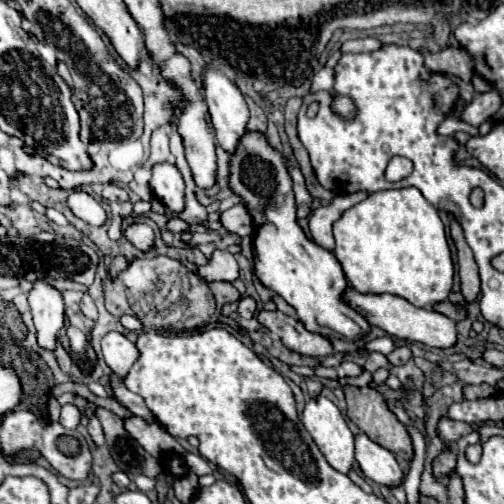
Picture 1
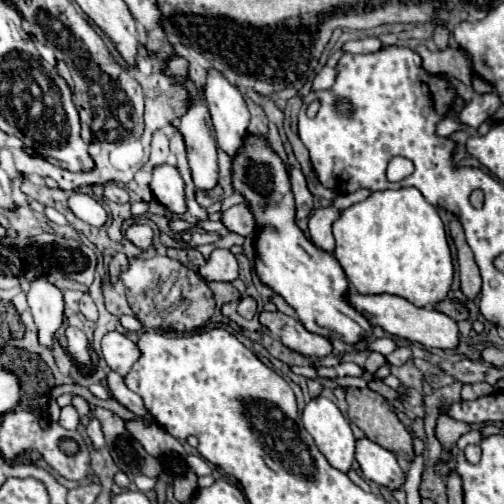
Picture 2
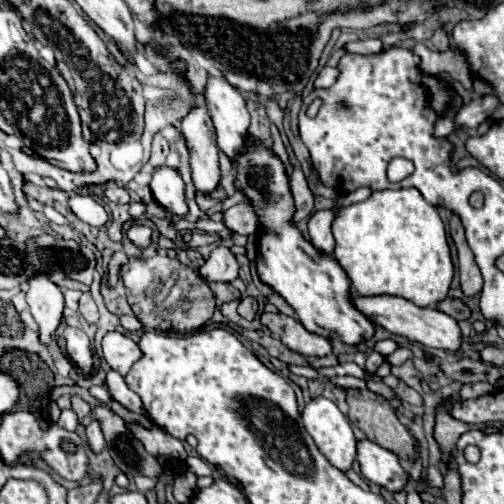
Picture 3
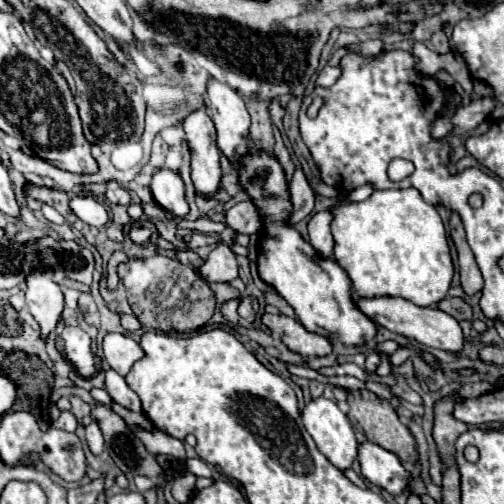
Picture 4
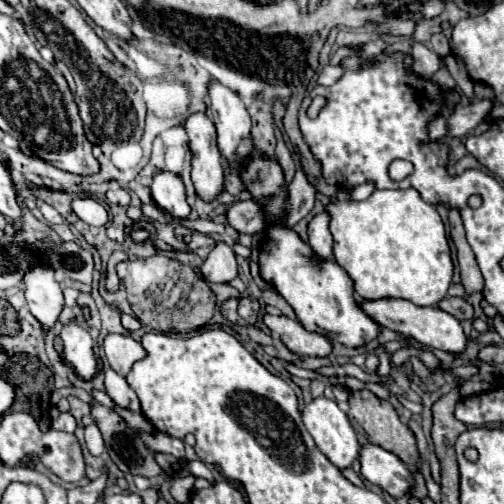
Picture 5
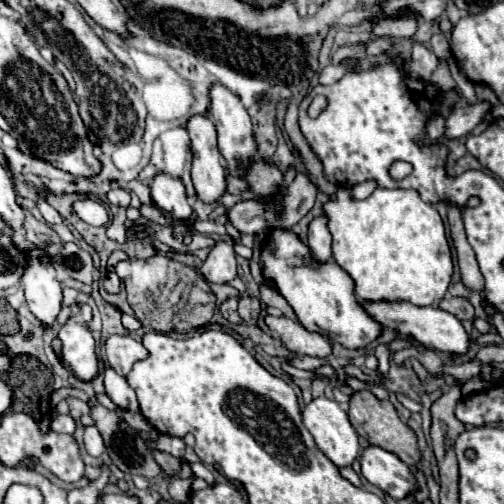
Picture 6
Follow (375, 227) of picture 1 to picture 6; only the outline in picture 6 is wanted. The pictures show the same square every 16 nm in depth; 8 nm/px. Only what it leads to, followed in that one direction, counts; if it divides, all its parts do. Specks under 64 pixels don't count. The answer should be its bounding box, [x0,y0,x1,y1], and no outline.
[324,188,452,306]

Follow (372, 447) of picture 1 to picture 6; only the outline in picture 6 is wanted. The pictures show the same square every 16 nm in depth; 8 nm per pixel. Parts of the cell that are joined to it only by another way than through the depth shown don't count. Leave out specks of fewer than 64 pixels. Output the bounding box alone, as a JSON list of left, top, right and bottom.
[360,444,416,500]

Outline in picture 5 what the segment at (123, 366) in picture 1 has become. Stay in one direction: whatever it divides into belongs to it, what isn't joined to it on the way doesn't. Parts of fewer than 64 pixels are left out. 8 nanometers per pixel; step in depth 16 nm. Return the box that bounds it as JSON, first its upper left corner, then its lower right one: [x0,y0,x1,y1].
[104,334,146,376]

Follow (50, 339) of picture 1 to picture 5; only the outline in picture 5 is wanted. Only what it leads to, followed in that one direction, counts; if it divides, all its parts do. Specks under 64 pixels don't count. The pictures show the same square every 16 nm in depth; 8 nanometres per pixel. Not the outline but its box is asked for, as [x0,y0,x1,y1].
[24,266,64,334]

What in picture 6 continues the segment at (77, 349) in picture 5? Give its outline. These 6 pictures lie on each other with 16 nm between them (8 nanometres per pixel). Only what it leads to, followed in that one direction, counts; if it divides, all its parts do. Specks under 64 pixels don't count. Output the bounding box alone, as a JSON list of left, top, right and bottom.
[58,304,98,380]

